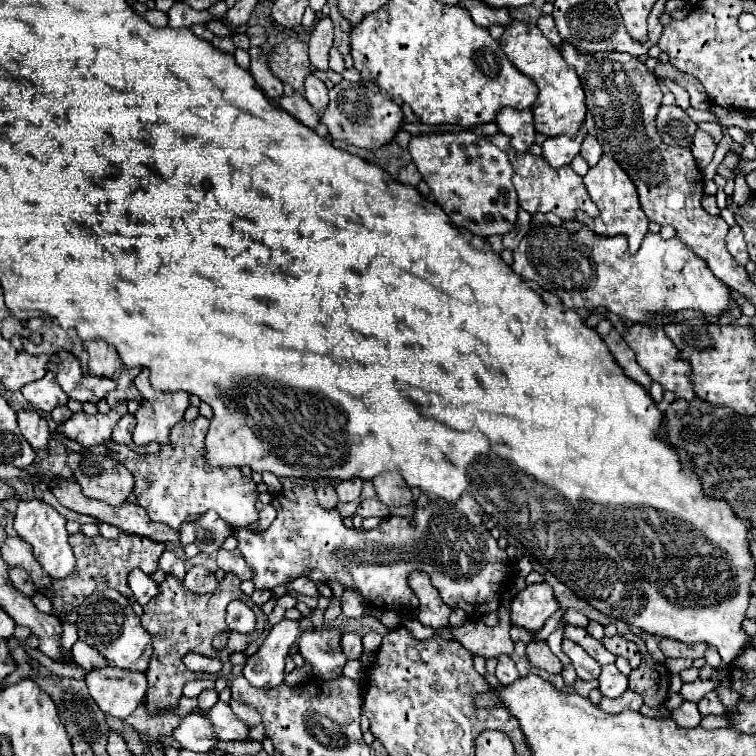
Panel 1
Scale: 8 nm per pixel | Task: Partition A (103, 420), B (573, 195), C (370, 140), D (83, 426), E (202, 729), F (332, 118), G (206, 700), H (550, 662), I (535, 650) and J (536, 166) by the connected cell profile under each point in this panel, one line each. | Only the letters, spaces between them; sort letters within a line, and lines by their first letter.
A D
B J
C F
E
G
H I

